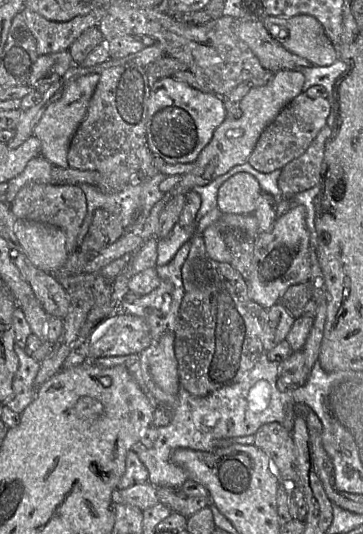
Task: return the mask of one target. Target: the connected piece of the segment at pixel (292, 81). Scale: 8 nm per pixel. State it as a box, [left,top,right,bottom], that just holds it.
[169,70,305,195]

